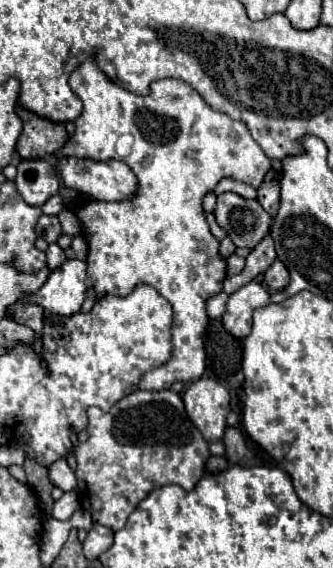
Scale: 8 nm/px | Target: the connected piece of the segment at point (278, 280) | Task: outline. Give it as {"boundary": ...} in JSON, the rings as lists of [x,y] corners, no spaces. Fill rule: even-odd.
{"boundary":[[[276,260],[276,262],[266,270],[264,280],[266,280],[266,284],[268,284],[272,290],[284,290],[284,288],[288,286],[288,282],[290,282],[290,274],[288,274],[286,266],[284,266],[280,260]]]}

